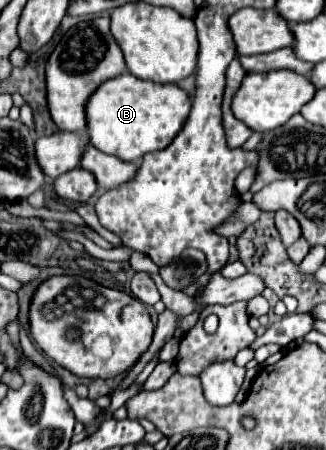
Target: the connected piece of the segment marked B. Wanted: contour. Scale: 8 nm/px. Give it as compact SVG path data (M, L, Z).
M129 72L105 80L85 102L85 120L91 146L117 156L125 162L137 162L147 152L163 150L171 144L191 110L189 94L177 84L157 84L139 80Z

